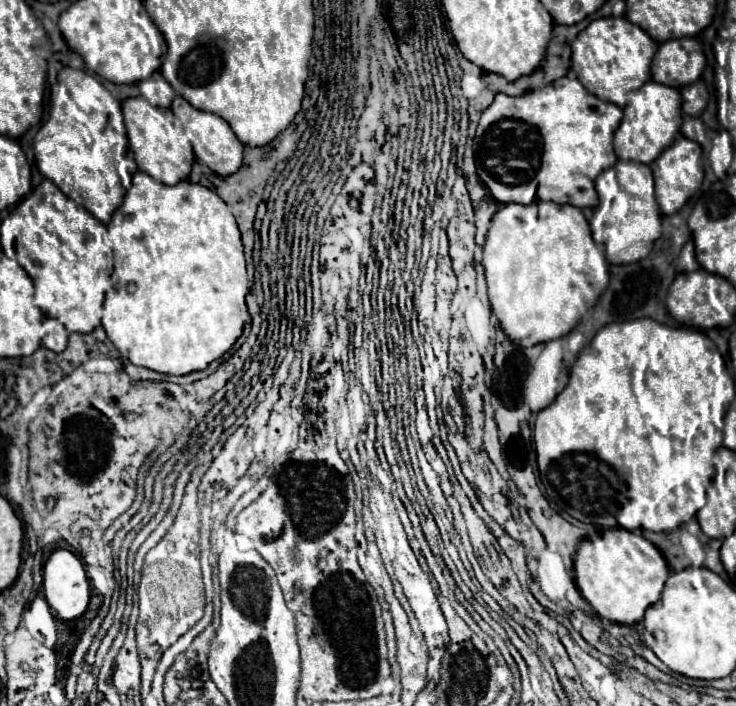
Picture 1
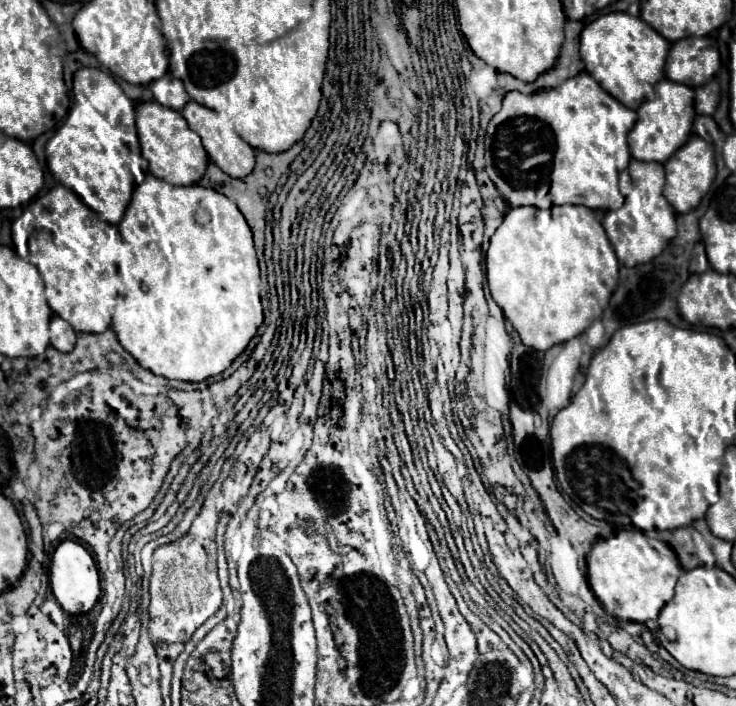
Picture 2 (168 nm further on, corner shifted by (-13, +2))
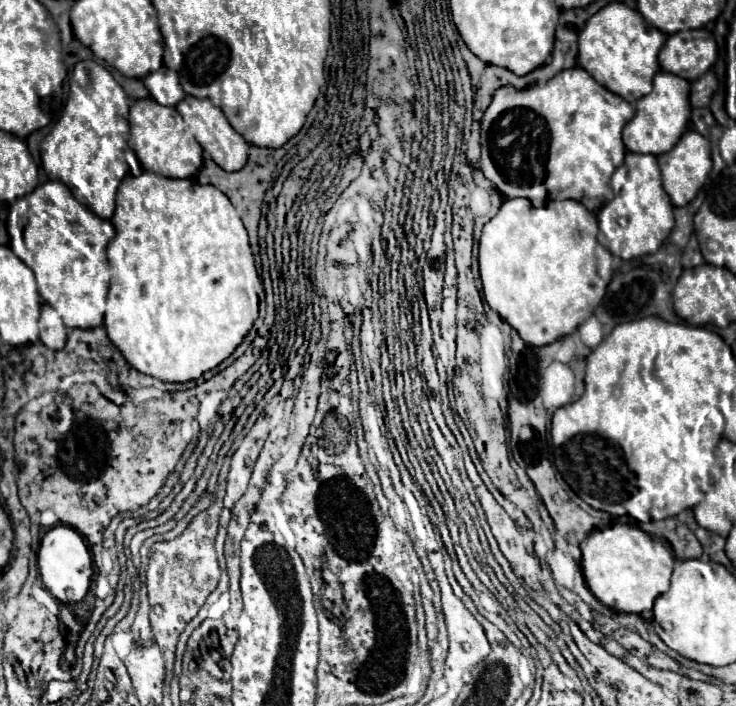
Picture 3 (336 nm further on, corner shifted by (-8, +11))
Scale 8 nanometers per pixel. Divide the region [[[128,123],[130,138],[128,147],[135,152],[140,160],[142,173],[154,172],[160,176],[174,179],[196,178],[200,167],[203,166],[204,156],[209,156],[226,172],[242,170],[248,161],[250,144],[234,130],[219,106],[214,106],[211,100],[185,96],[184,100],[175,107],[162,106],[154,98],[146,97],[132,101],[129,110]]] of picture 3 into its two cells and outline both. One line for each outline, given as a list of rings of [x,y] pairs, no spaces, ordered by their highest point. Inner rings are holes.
[[[185,96],[184,100],[175,106],[184,122],[194,132],[194,136],[203,149],[203,153],[209,156],[226,172],[242,170],[248,161],[250,144],[234,130],[219,106],[214,106],[211,100]]]
[[[146,97],[132,101],[129,111],[130,138],[127,142],[129,149],[134,151],[140,160],[141,174],[147,171],[174,179],[197,177],[205,155],[194,132],[175,107],[162,106],[154,98]]]

